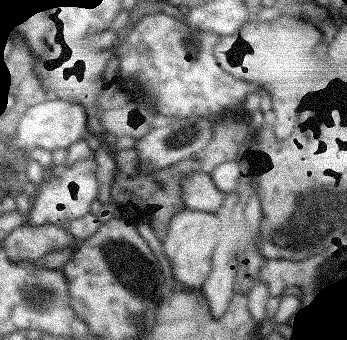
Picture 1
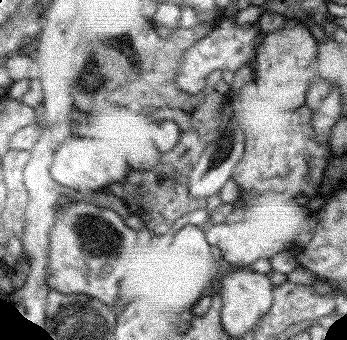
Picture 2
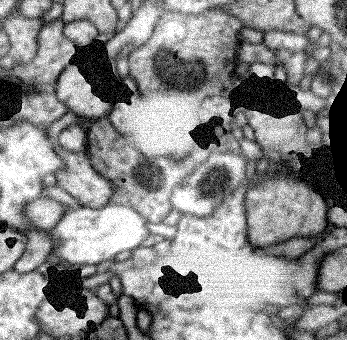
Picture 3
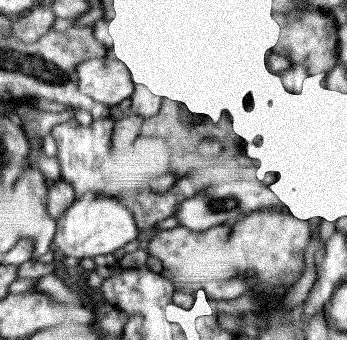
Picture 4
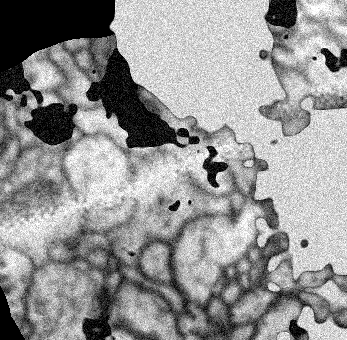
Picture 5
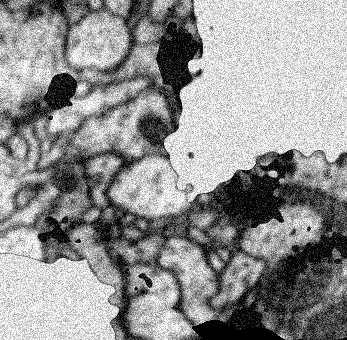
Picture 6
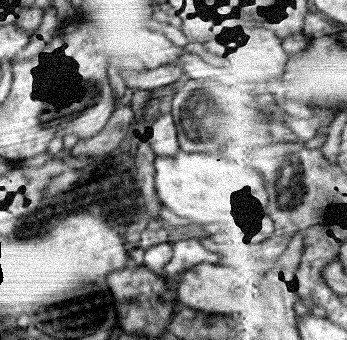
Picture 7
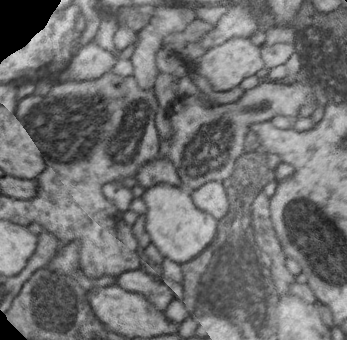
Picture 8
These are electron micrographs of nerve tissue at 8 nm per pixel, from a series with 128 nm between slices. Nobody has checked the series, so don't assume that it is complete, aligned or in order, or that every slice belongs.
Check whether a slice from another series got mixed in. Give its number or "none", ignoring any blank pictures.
none

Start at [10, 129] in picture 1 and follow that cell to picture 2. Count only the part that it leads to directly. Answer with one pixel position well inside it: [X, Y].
[292, 303]

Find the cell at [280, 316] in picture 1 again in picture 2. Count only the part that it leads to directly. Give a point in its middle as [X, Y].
[20, 67]

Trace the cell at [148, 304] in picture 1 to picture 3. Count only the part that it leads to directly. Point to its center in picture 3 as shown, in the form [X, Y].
[19, 155]

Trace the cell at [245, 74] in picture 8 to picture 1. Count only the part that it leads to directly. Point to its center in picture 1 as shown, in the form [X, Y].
[189, 245]

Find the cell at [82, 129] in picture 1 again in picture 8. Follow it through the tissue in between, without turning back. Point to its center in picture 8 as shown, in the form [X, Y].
[8, 247]

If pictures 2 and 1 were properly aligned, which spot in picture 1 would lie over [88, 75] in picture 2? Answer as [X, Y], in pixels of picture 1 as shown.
[276, 233]

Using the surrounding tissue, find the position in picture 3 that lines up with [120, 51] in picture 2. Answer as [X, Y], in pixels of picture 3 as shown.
[198, 55]

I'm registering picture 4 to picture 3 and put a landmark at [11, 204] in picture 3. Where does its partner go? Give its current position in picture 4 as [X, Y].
[25, 182]

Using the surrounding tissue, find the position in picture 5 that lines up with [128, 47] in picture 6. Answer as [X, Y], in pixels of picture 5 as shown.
[119, 154]

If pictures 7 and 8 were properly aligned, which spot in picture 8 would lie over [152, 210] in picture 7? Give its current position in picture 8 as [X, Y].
[187, 268]

